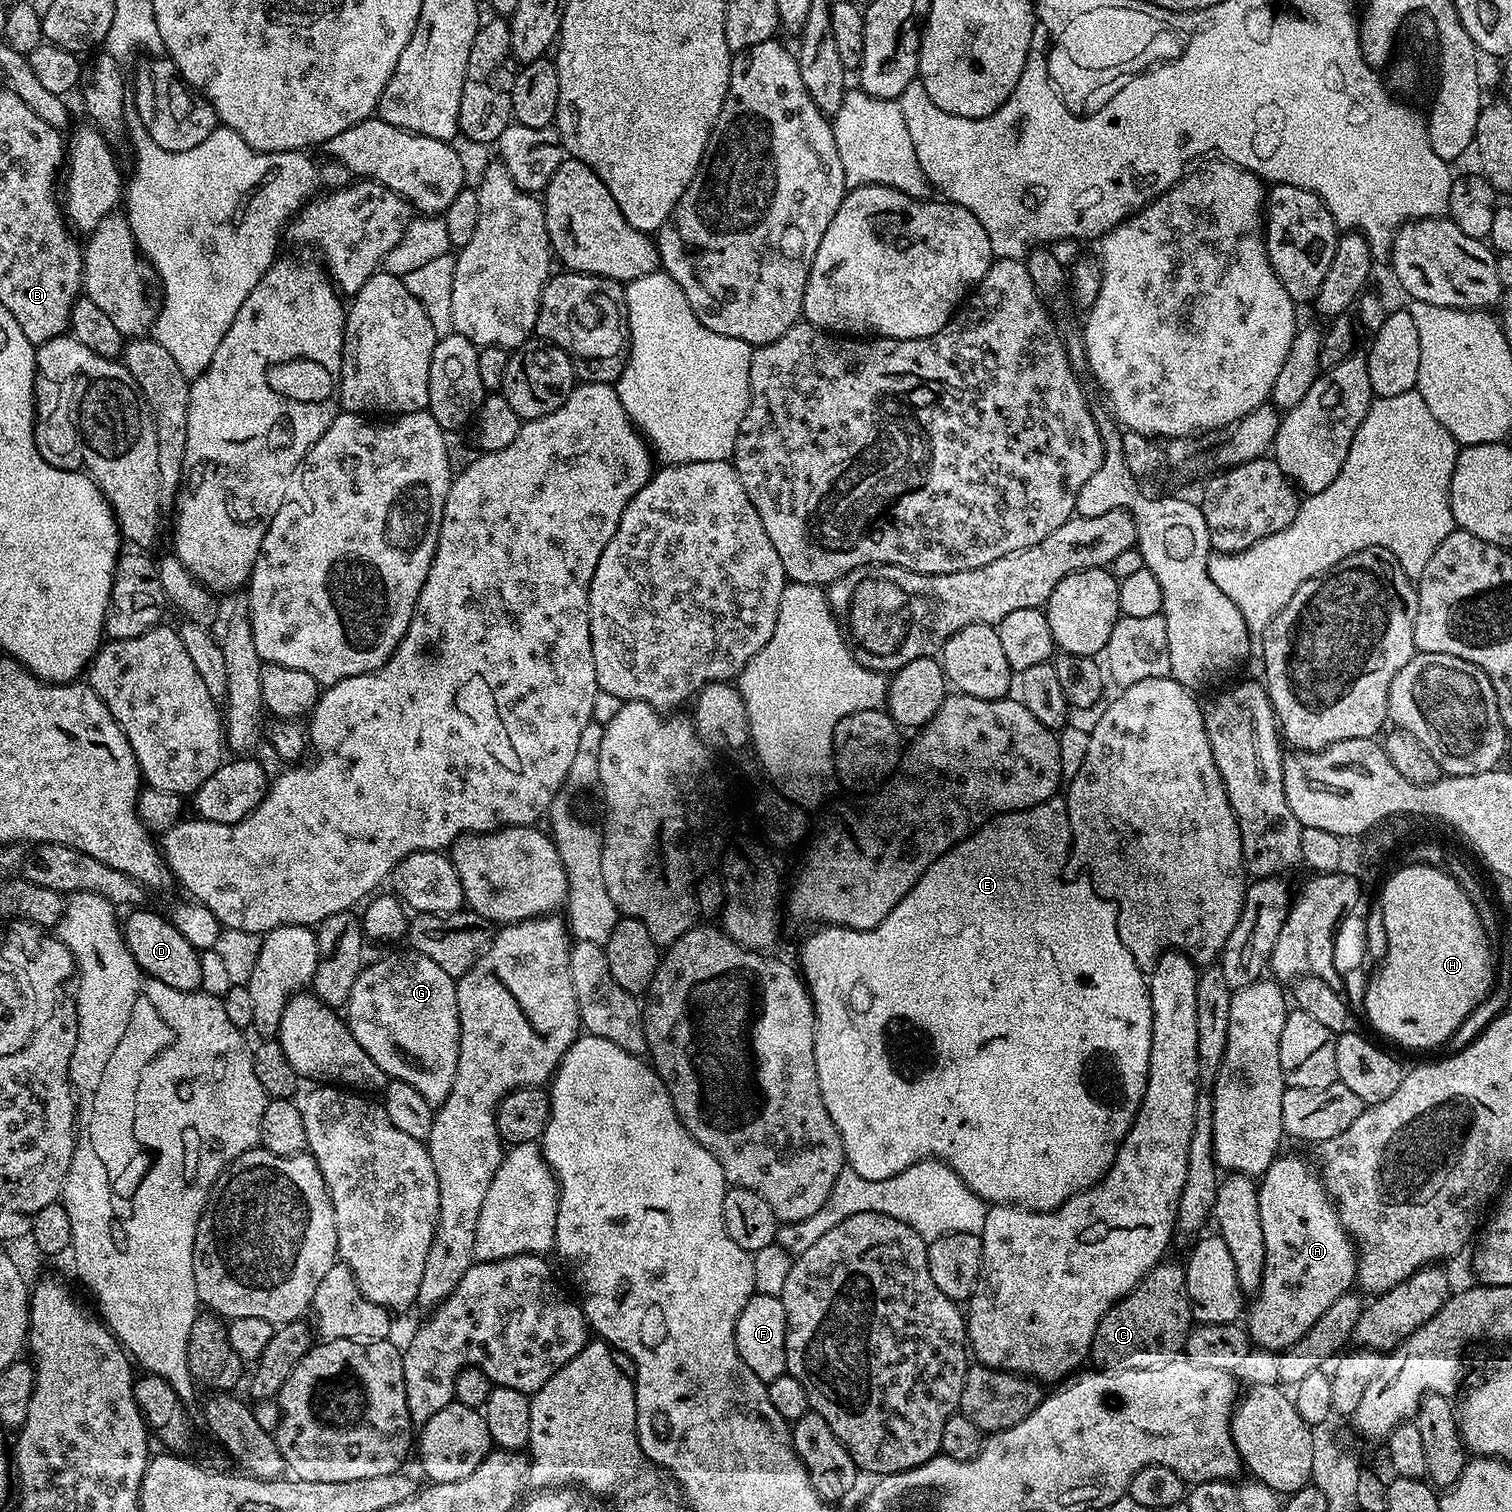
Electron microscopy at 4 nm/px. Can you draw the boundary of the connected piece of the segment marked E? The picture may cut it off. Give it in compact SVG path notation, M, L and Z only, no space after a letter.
M1053 798L1024 808L1021 812L1005 812L1003 816L995 817L988 821L982 828L977 828L972 835L967 836L960 843L955 844L949 852L936 857L935 862L920 875L918 882L870 930L854 930L853 928L839 928L836 924L817 927L804 940L800 948L799 971L802 973L804 983L808 985L808 992L812 996L812 1005L816 1015L816 1033L814 1034L814 1062L818 1070L818 1084L822 1094L822 1102L842 1138L844 1147L844 1159L847 1167L860 1173L861 1181L875 1182L885 1180L891 1176L897 1176L902 1170L906 1170L917 1160L931 1158L941 1160L949 1164L955 1172L989 1205L1007 1204L1025 1209L1030 1212L1053 1212L1055 1208L1061 1208L1074 1194L1078 1194L1087 1188L1093 1188L1099 1180L1112 1168L1116 1152L1120 1149L1120 1143L1128 1136L1136 1116L1140 1113L1140 1103L1146 1094L1148 1085L1148 1071L1150 1070L1150 1050L1152 1049L1152 999L1148 993L1148 982L1145 969L1138 966L1134 954L1122 946L1122 938L1118 934L1118 922L1116 921L1116 905L1111 900L1100 895L1096 891L1091 879L1076 880L1073 884L1064 884L1060 875L1064 872L1064 863L1072 852L1072 831L1068 821L1068 802L1064 798Z

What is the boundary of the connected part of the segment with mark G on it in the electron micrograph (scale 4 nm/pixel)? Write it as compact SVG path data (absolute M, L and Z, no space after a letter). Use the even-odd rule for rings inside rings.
M405 950L365 963L346 1005L346 1023L358 1045L388 1078L410 1082L433 1106L446 1100L460 1049L456 980L421 952Z

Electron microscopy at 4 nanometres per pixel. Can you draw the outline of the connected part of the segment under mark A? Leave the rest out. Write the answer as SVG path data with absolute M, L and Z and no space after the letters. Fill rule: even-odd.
M1277 1155L1276 1161L1264 1171L1258 1187L1258 1210L1262 1218L1262 1234L1266 1238L1266 1266L1259 1292L1255 1293L1252 1309L1247 1309L1248 1339L1260 1348L1269 1348L1272 1354L1288 1349L1325 1314L1340 1295L1353 1287L1356 1279L1357 1251L1352 1237L1342 1226L1340 1213L1317 1169L1300 1156Z

